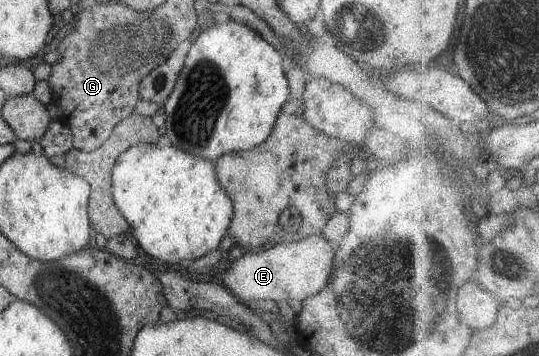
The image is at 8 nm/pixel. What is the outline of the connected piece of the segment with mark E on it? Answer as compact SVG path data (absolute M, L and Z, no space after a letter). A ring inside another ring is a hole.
M306 236L295 242L280 242L264 251L245 252L230 269L226 269L227 265L218 266L213 271L214 279L224 284L244 304L252 299L271 299L276 302L294 298L302 301L315 296L325 286L333 269L334 253L334 246L324 236Z

